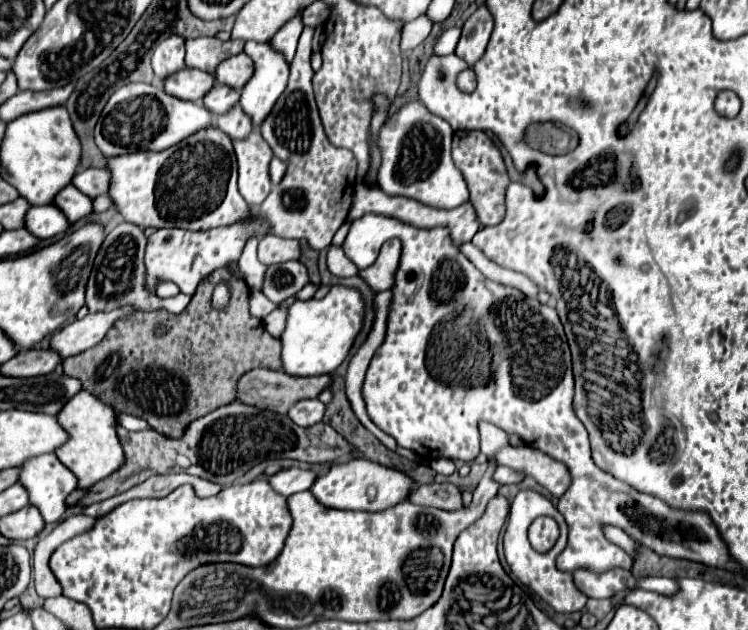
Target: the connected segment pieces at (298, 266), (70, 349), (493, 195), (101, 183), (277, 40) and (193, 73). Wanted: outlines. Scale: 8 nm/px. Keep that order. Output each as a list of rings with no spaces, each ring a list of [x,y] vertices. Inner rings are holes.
[[[286,261],[278,265],[270,265],[264,275],[262,293],[274,301],[282,303],[284,299],[292,297],[308,283],[308,271],[300,261]]]
[[[120,307],[110,313],[96,313],[96,315],[86,315],[80,321],[74,321],[60,331],[56,331],[50,339],[50,349],[56,351],[64,360],[66,357],[76,355],[74,351],[86,351],[100,343],[104,335],[108,333],[108,327],[112,323],[128,313],[134,313],[132,307]]]
[[[458,131],[454,135],[454,143],[452,143],[452,157],[468,185],[472,205],[476,207],[476,211],[480,209],[480,223],[484,227],[502,223],[502,219],[506,215],[506,203],[504,203],[506,195],[504,193],[510,183],[510,177],[506,173],[502,153],[494,145],[494,141],[484,131]]]
[[[84,169],[72,177],[72,185],[78,187],[90,199],[108,193],[108,171],[106,169]]]
[[[300,9],[288,23],[284,23],[276,35],[272,37],[272,47],[276,47],[278,51],[284,51],[286,59],[292,61],[292,55],[296,51],[296,45],[298,45],[298,39],[300,39],[300,33],[304,29],[304,23],[302,23],[302,11]]]
[[[184,67],[182,71],[168,75],[162,81],[162,85],[164,91],[172,97],[186,101],[200,101],[204,97],[204,91],[210,91],[210,87],[214,85],[214,75],[208,75],[206,71],[200,69]]]

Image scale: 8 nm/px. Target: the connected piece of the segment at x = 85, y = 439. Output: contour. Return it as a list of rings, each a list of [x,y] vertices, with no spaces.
[[[78,391],[56,415],[60,427],[68,433],[68,441],[56,449],[56,457],[76,475],[78,489],[88,489],[100,479],[106,479],[124,463],[124,451],[116,437],[116,411],[100,403],[88,391]]]

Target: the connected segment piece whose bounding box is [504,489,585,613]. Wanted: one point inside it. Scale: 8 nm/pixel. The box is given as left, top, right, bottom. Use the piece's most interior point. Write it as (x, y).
(538, 572)

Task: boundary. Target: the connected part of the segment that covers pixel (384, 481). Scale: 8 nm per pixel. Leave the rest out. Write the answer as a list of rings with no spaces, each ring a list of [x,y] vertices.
[[[348,459],[346,463],[336,463],[328,469],[328,473],[318,475],[312,483],[310,493],[324,507],[332,509],[360,509],[360,511],[384,511],[396,503],[404,501],[404,495],[412,487],[412,479],[406,477],[402,471],[384,467],[380,463],[368,459]]]

